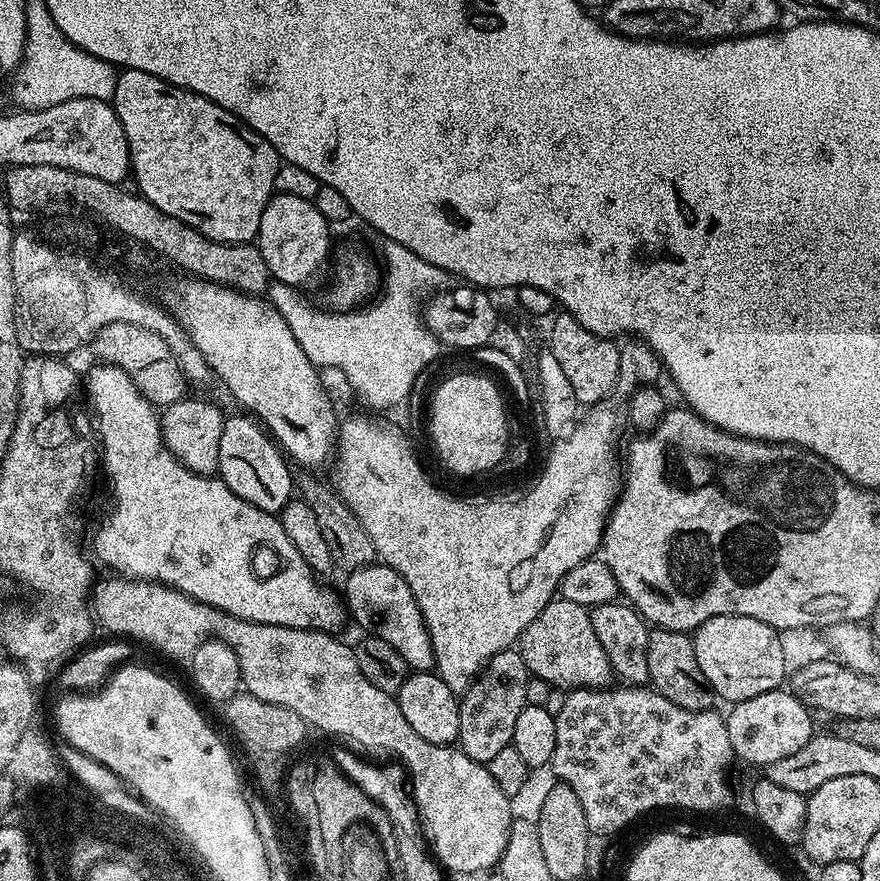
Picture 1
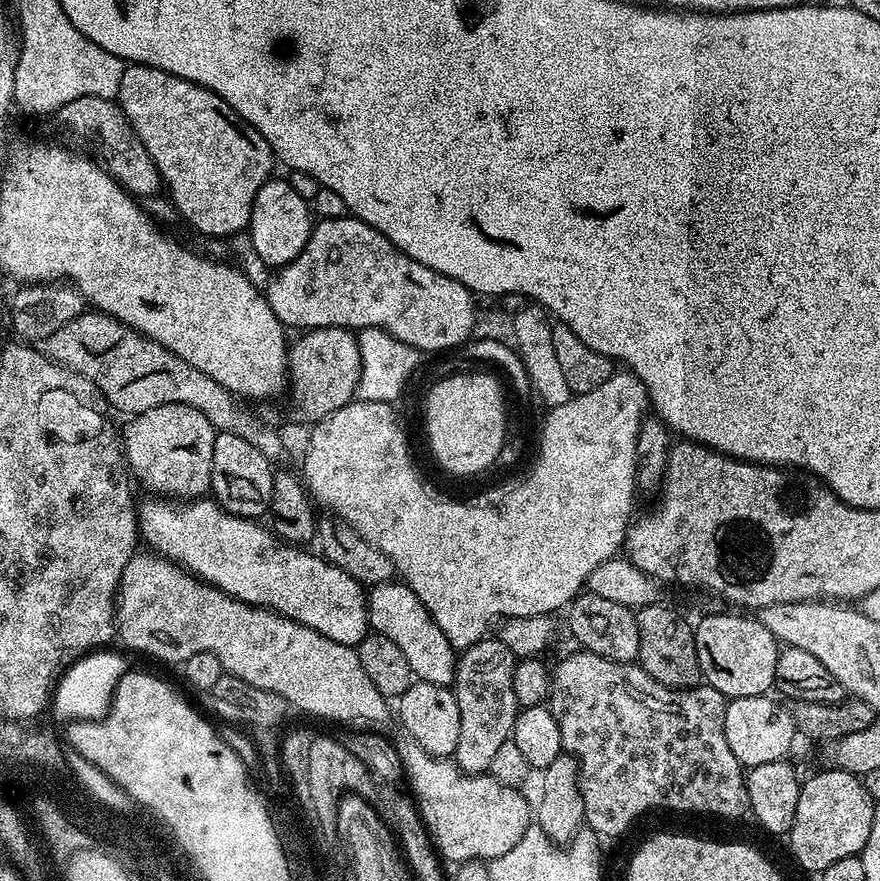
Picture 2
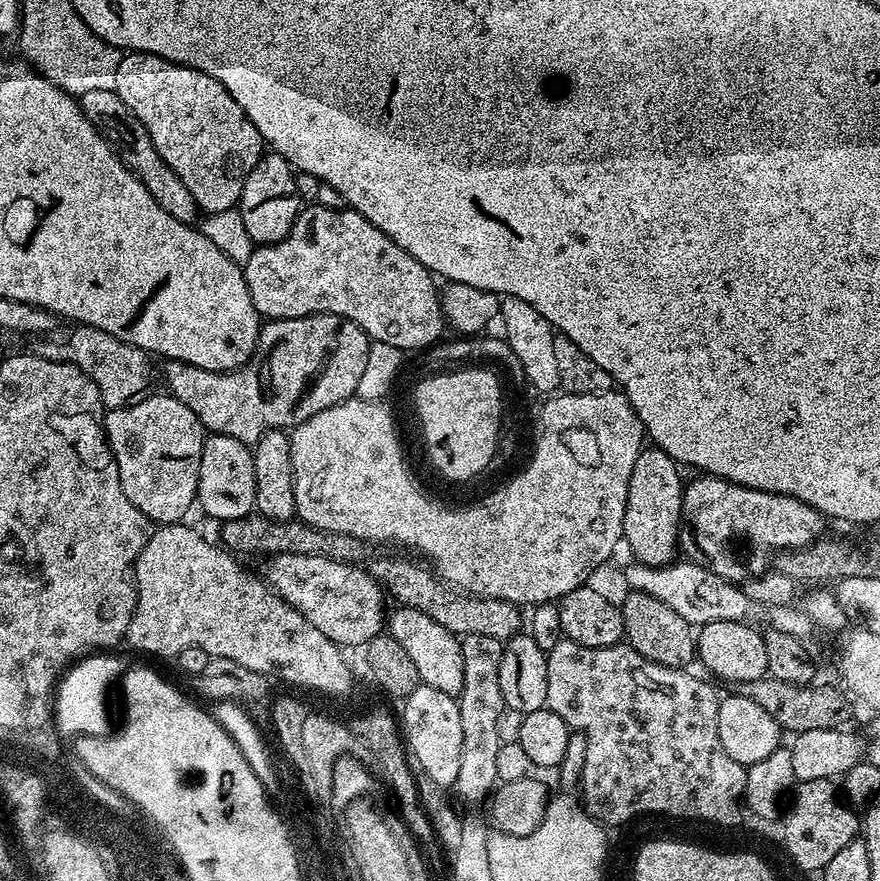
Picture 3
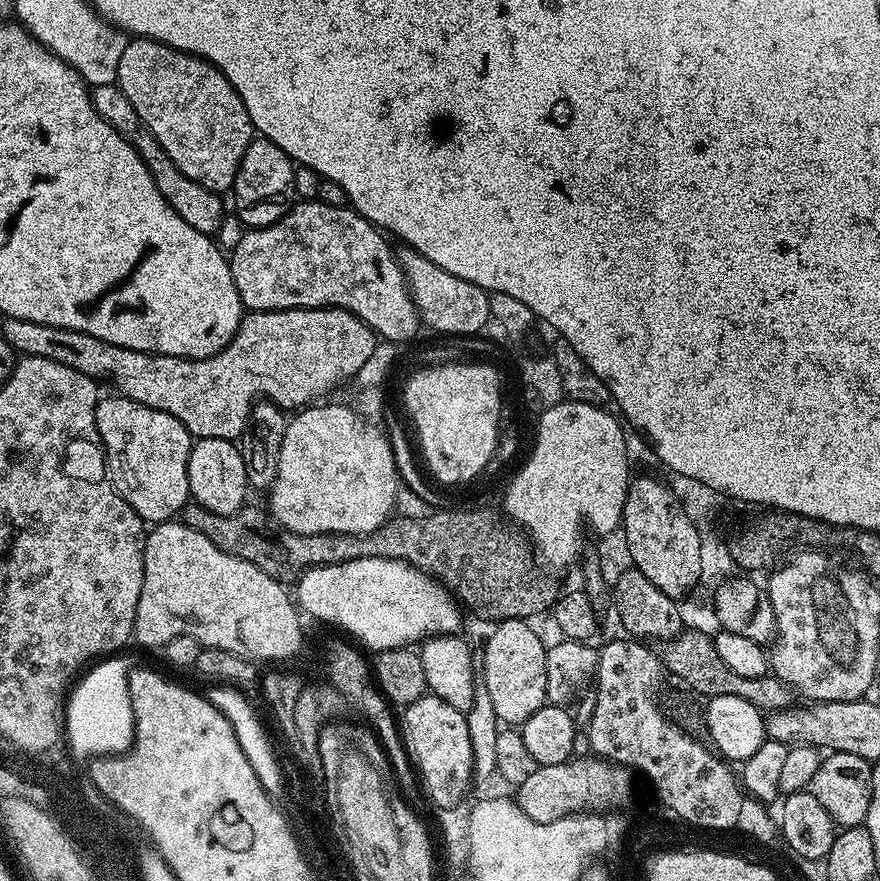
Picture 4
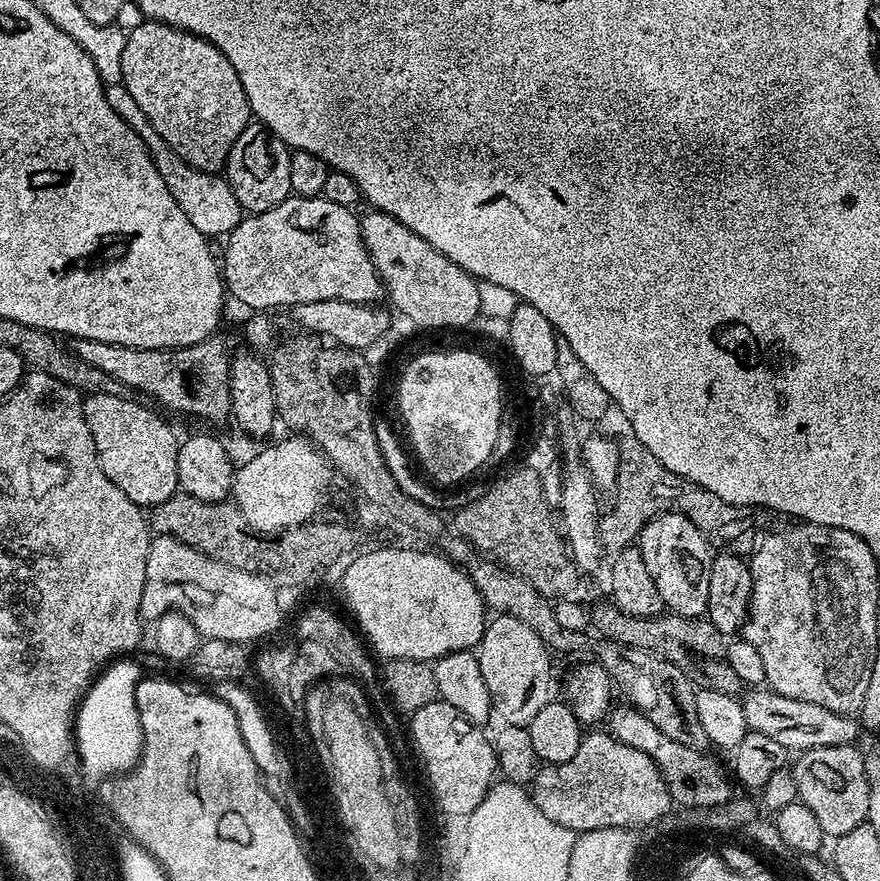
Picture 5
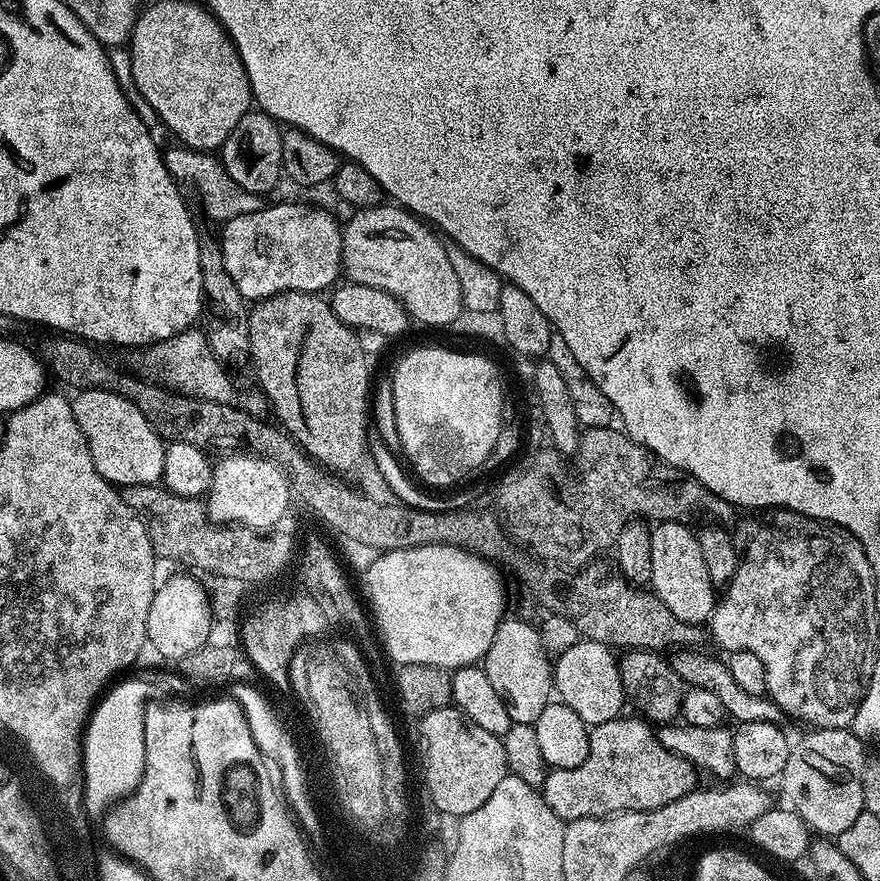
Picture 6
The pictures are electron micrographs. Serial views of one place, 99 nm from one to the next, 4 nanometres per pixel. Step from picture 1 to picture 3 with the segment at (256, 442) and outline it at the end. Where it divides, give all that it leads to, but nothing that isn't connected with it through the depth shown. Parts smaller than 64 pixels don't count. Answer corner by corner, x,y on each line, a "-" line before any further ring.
209,435
204,441
200,458
196,498
199,507
204,507
205,514
213,516
216,522
249,515
256,506
256,479
254,478
252,448
229,436

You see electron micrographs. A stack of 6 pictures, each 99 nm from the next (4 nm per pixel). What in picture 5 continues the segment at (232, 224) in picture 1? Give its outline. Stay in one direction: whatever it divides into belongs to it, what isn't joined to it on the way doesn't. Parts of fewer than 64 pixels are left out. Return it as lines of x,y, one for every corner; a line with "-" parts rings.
145,19
140,23
144,24
127,33
126,46
122,50
122,82
126,90
130,90
138,110
150,118
150,126
162,134
166,146
174,150
178,158
203,172
219,173
228,163
228,155
234,142
238,142
238,134
242,134
253,119
252,107
246,98
246,90
242,90
238,70
230,66
222,49
193,32
173,28
161,20

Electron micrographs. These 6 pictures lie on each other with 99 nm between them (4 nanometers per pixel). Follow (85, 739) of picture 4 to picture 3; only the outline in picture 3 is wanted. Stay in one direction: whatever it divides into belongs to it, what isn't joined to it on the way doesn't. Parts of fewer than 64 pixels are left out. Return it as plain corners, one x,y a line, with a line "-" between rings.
92,654
77,661
59,681
55,701
55,722
61,735
103,736
109,733
108,694
112,680
123,673
124,665
112,654

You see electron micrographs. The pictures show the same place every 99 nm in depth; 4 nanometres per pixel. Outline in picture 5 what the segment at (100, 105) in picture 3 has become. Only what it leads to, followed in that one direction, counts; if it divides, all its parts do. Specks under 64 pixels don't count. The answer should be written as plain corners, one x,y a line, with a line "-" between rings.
123,82
107,85
104,97
106,102
110,102
110,110
114,110
114,114
121,116
126,122
126,126
130,126
130,130
134,130
138,134
138,138
142,138
158,174
162,174
162,182
166,182
166,190
170,190
170,194
174,194
174,202
178,202
178,206
182,206
182,214
186,214
186,218
190,218
190,223
201,234
209,238
215,238
215,236
224,238
240,225
246,213
234,198
234,190
223,175
203,172
190,166
182,158
178,158
178,154
174,154
174,150
170,150
166,146
162,134
158,134
158,130
154,130
150,126
150,118
146,118
146,114
142,114
142,110
138,110
134,97
130,94
130,90
126,90

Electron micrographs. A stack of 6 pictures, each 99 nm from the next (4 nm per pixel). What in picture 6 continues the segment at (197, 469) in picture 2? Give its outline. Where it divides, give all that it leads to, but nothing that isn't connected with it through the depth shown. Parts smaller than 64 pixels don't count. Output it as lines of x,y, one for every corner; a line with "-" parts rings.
104,389
77,391
71,402
74,418
90,446
90,458
94,458
94,466
102,478
121,489
139,484
156,486
163,481
166,441
134,402

